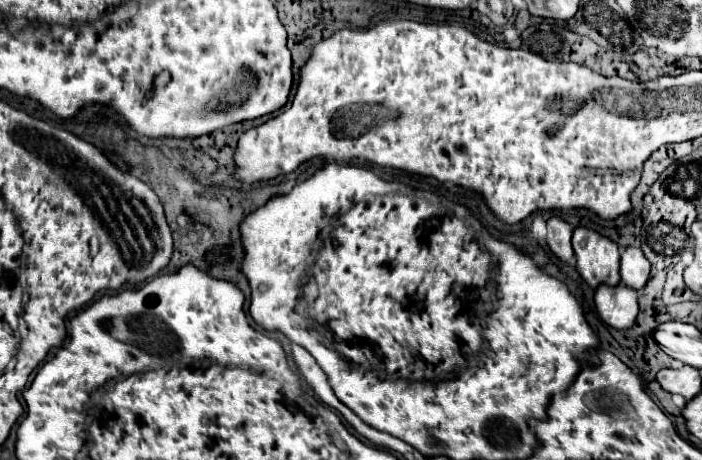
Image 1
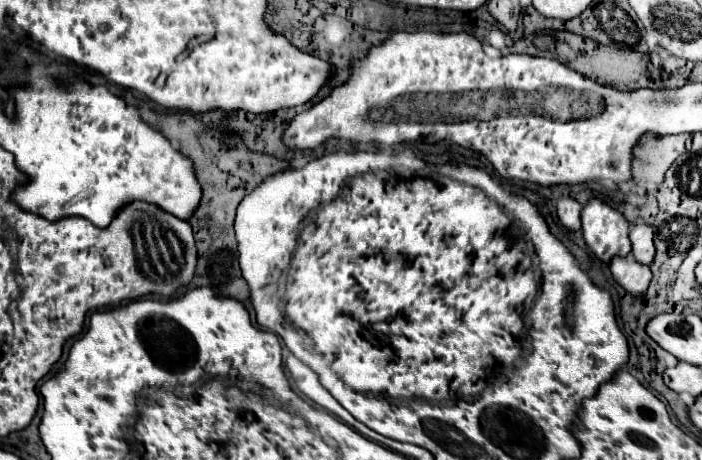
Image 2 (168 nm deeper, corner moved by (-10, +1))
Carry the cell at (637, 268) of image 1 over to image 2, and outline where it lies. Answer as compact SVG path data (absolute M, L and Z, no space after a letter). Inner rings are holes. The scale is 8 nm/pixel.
M637 224L629 232L631 238L631 256L639 260L641 264L651 264L655 256L655 246L653 246L653 228L649 224Z

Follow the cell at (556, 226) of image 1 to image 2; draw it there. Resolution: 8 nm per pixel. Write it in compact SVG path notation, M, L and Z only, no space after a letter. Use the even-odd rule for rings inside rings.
M563 196L559 198L557 202L557 214L559 214L559 220L563 226L567 226L569 230L579 230L581 228L581 204L571 198L571 196Z

